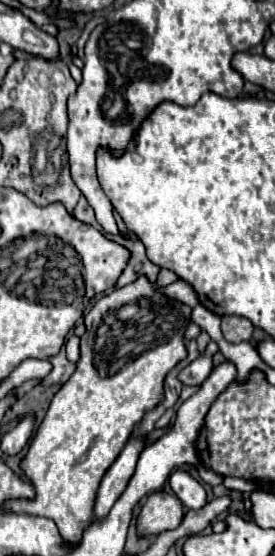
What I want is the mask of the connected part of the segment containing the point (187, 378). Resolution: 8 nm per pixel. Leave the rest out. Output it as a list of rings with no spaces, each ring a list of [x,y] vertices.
[[[209,343],[201,355],[198,355],[198,359],[194,359],[190,365],[186,365],[180,373],[178,373],[178,379],[184,383],[184,385],[202,385],[206,381],[206,377],[210,375],[210,369],[214,367],[212,363],[212,356],[219,351],[217,343]]]

